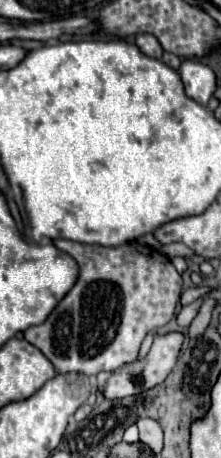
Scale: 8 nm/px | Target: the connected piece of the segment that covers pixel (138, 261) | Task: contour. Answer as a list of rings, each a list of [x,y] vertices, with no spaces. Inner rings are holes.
[[[58,238],[54,246],[78,262],[80,276],[46,322],[28,328],[24,338],[34,344],[60,374],[80,372],[94,376],[102,370],[110,372],[134,362],[146,334],[168,324],[174,316],[182,294],[182,278],[172,262],[138,242],[106,248]]]

